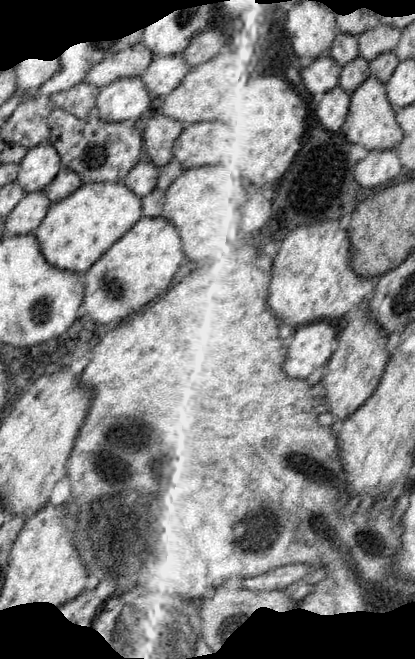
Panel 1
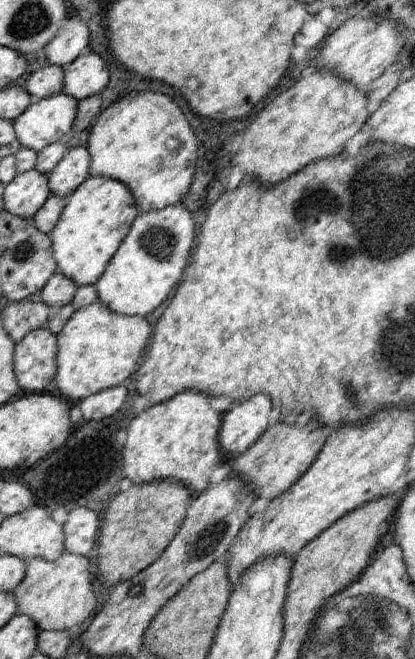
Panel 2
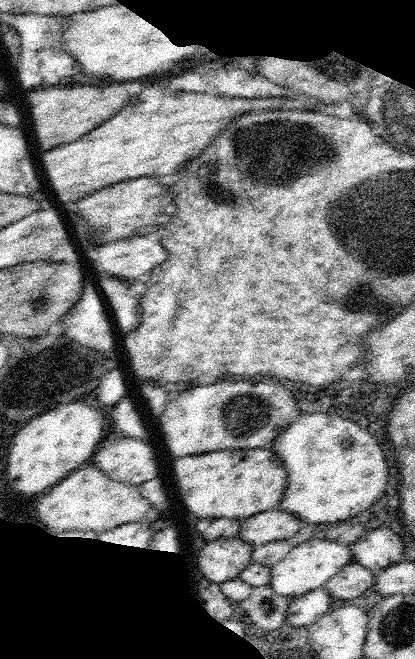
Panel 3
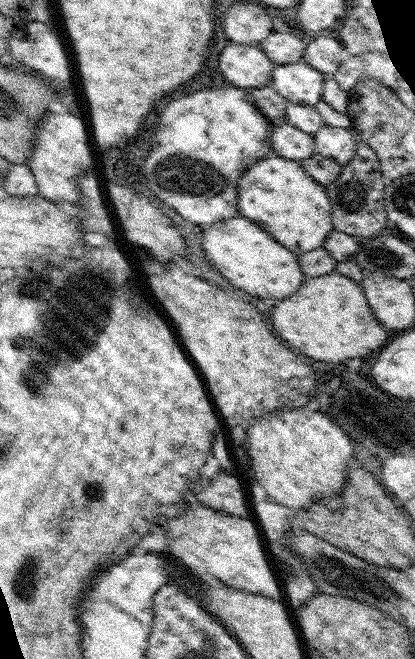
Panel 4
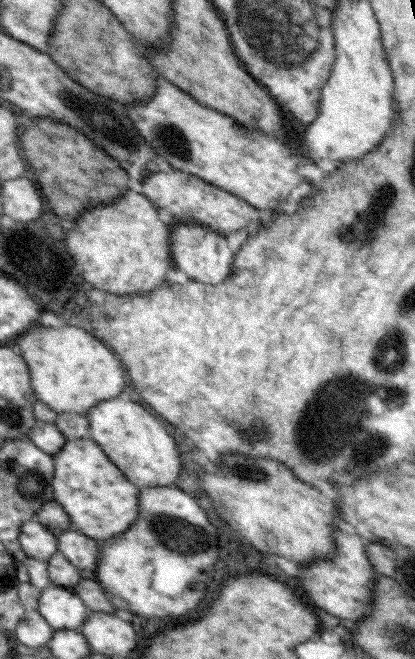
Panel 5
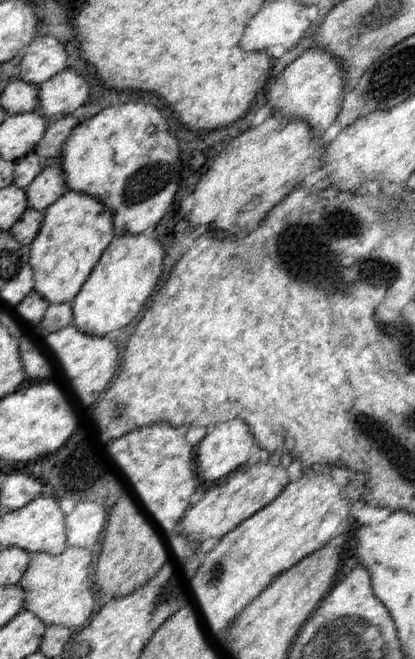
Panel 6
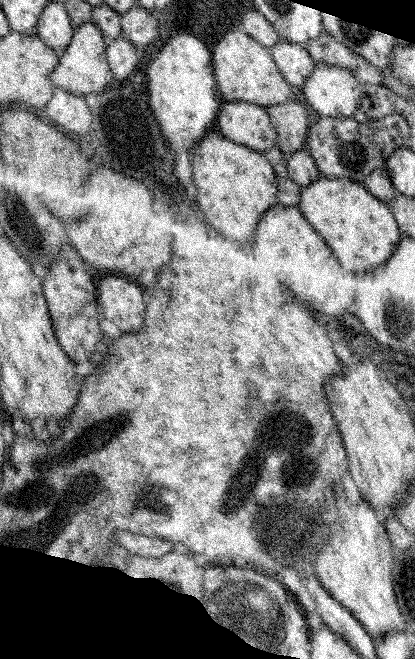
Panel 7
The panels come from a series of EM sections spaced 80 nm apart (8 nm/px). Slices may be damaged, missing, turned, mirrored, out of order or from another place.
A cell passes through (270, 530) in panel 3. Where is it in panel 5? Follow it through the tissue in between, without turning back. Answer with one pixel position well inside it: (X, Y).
(83, 550)

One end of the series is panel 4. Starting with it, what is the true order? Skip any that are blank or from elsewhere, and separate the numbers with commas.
4, 5, 6, 7, 1, 2, 3

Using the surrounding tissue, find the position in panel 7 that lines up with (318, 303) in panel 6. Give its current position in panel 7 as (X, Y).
(223, 433)

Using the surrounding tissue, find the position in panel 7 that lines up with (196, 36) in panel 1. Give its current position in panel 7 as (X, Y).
(269, 24)

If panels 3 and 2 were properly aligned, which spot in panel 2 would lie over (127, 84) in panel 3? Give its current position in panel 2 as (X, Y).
(407, 494)

